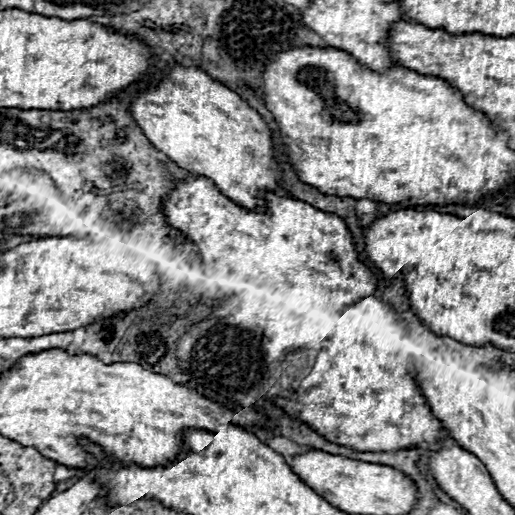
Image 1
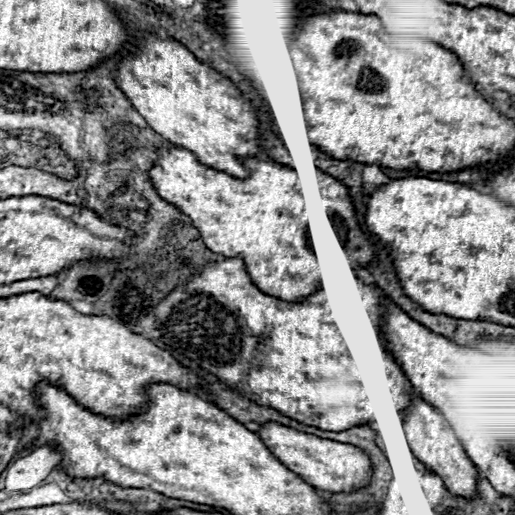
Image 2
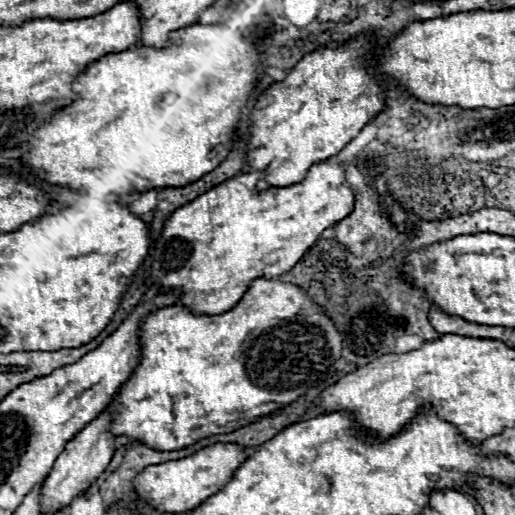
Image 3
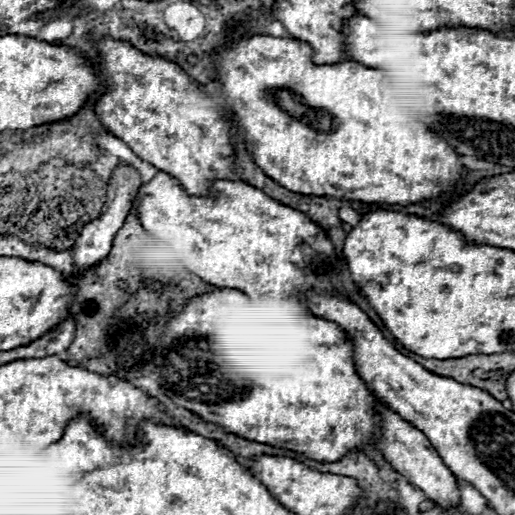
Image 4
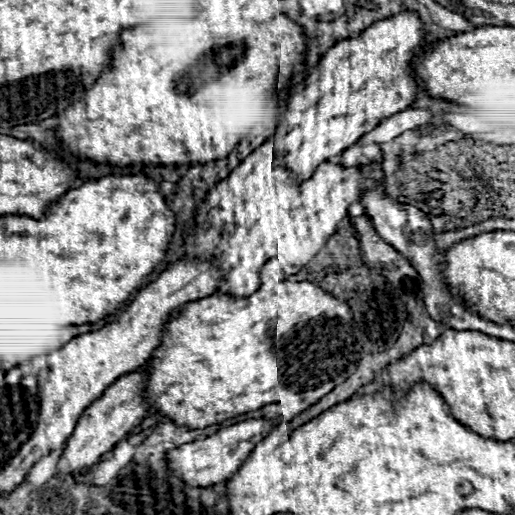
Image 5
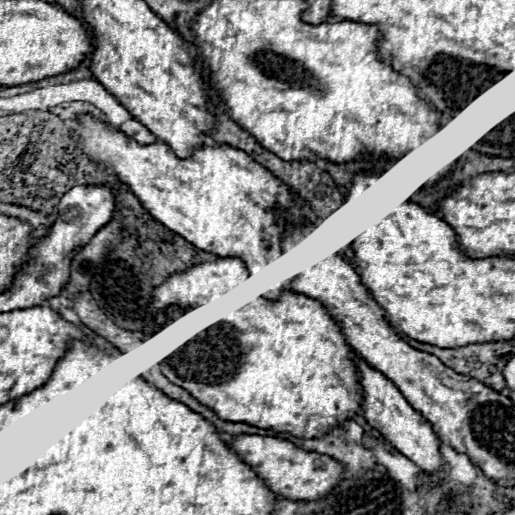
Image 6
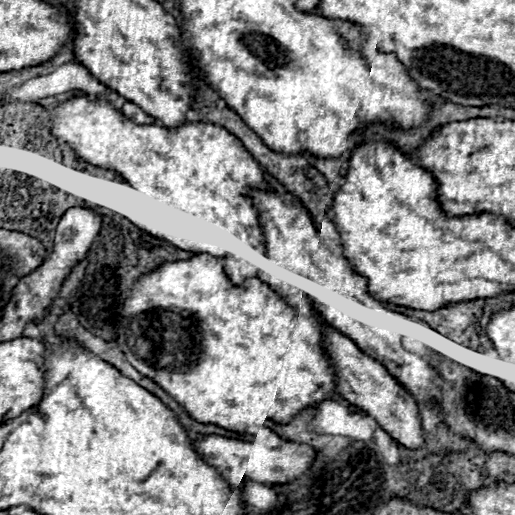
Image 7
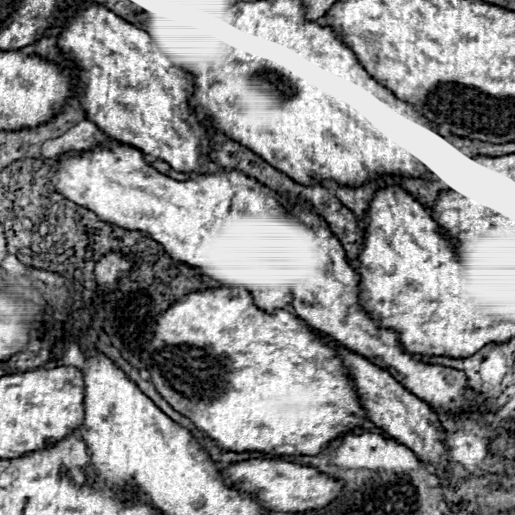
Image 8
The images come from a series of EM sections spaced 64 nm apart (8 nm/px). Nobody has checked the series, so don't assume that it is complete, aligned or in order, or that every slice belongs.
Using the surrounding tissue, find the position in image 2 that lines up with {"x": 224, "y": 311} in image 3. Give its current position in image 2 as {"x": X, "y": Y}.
{"x": 258, "y": 290}

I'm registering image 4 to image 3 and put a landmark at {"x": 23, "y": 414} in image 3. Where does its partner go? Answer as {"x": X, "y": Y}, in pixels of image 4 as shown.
{"x": 481, "y": 421}

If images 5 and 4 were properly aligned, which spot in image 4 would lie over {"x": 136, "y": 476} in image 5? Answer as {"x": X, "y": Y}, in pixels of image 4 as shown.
{"x": 377, "y": 502}

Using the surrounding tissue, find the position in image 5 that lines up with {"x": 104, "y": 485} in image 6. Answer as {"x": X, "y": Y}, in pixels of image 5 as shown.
{"x": 419, "y": 483}

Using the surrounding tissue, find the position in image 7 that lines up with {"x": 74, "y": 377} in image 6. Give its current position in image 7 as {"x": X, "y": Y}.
{"x": 67, "y": 402}

